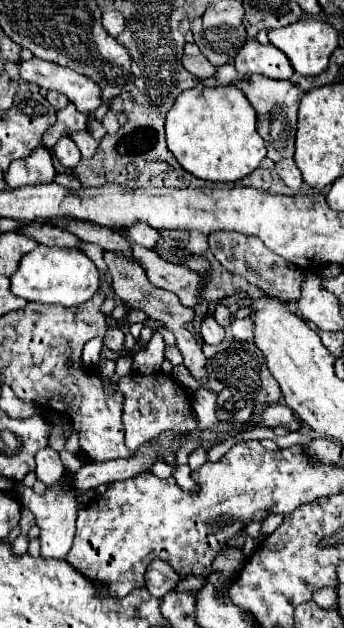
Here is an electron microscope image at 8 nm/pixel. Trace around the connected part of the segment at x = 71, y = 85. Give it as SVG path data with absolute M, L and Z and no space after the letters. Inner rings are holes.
M32 57L30 61L22 61L18 71L26 83L34 83L46 91L64 93L80 111L92 113L102 103L100 87L92 79L58 63Z

